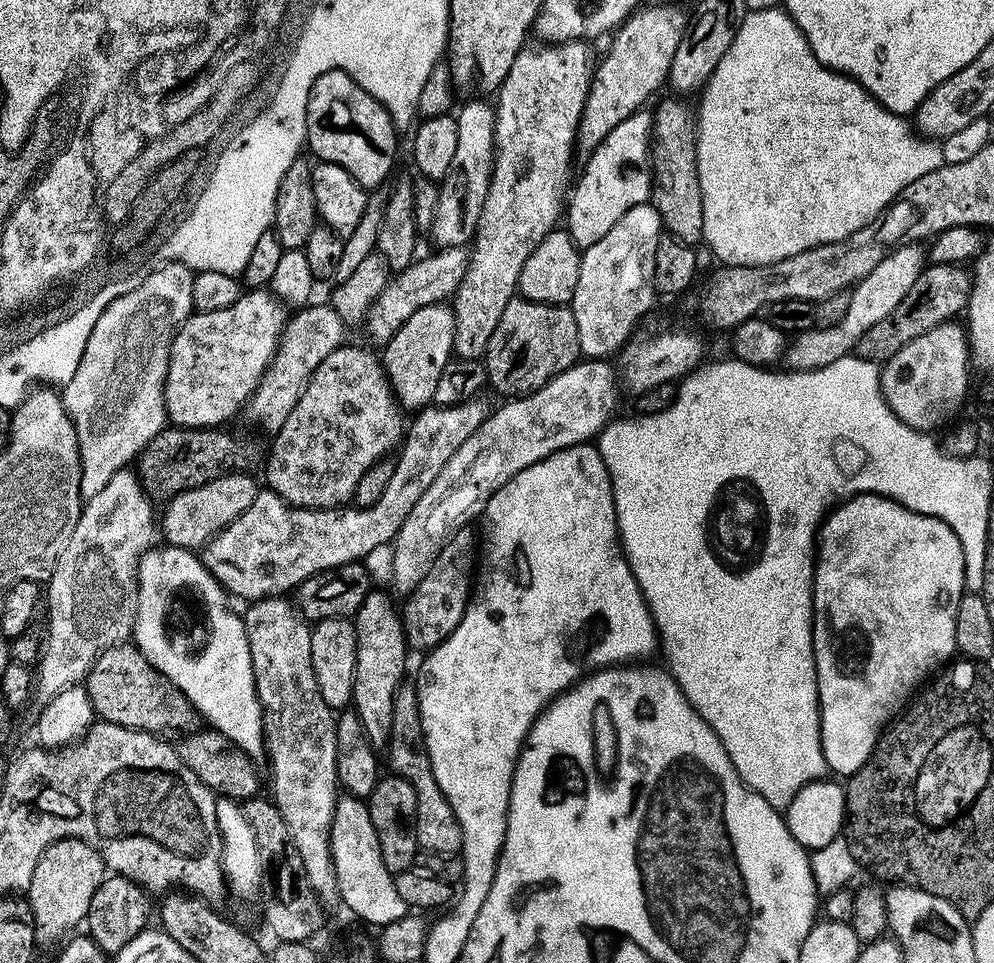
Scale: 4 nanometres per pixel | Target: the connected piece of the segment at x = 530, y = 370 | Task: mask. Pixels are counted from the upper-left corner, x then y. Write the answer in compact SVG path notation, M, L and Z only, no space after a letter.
M514 298L506 306L506 310L502 310L502 318L498 318L498 326L494 326L494 334L490 334L490 342L486 346L482 357L482 363L486 373L487 383L492 384L492 388L496 392L501 392L501 397L515 398L518 396L528 396L534 390L538 390L542 386L546 386L546 382L550 382L562 370L566 370L571 364L577 363L581 359L582 353L580 343L578 342L578 322L574 322L574 314L571 307L563 304L539 304L533 300L525 300L523 298Z

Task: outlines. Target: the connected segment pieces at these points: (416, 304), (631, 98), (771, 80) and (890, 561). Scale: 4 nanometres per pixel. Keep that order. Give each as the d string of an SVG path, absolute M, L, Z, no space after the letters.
M464 246L442 248L433 253L433 256L421 255L413 260L411 266L395 273L382 290L382 294L378 294L378 298L370 306L366 325L368 324L369 334L377 340L377 345L387 344L388 339L400 329L402 322L406 322L406 318L414 314L414 310L447 301L462 282L464 272L468 269L469 249Z
M648 4L633 10L611 33L608 53L601 60L599 57L595 65L582 118L576 127L574 152L581 161L591 158L602 138L606 138L618 122L626 122L626 118L641 111L647 105L644 103L660 87L665 87L670 62L674 62L674 50L678 50L678 42L682 42L688 17L689 13L676 4Z
M780 6L766 10L745 11L742 22L734 34L734 42L730 42L730 50L726 50L726 54L722 54L722 62L714 66L714 74L710 74L708 83L704 85L698 99L700 99L700 108L698 104L696 153L698 154L698 182L702 190L702 226L704 227L702 240L705 245L708 243L709 250L724 266L737 264L753 268L763 264L773 264L782 262L782 258L802 254L802 250L838 242L854 234L854 230L862 230L862 226L877 219L900 195L900 192L906 190L910 182L914 182L914 178L922 178L922 174L930 174L930 170L938 170L945 163L940 144L935 139L917 134L913 125L905 117L883 108L875 98L868 95L866 89L857 80L851 80L840 72L833 72L825 64L818 62L814 50L810 50L794 18Z
M871 494L850 496L843 502L837 503L832 511L823 517L818 531L818 539L814 544L812 653L815 656L816 689L819 690L820 745L823 748L825 765L831 771L833 769L842 774L841 777L851 776L872 756L872 751L883 733L884 727L901 711L905 701L929 679L928 672L935 673L937 669L947 665L957 655L955 618L958 614L960 599L966 593L966 587L964 587L964 548L960 545L960 540L961 537L958 533L950 530L950 526L946 522L933 516L918 514L913 508L902 506L898 501L892 500L888 496Z

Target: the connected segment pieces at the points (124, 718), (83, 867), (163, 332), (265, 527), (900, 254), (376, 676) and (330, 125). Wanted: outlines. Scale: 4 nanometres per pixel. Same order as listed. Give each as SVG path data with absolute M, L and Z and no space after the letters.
M118 643L105 648L92 665L84 687L93 713L100 720L153 734L182 728L190 730L197 725L198 713L185 694L159 673L151 659L133 643Z
M56 840L40 855L30 878L30 886L26 889L32 922L36 927L37 945L52 944L59 936L67 937L73 931L71 928L87 917L90 898L94 898L94 890L98 890L105 875L103 858L81 840Z
M164 262L153 268L149 276L142 283L131 290L128 294L115 295L99 309L100 317L95 317L91 325L91 332L86 342L86 350L82 356L82 362L78 362L78 370L74 370L74 378L63 385L62 399L64 408L68 411L68 416L72 419L72 424L76 427L76 437L80 446L80 495L85 501L93 498L94 494L99 494L105 489L106 484L113 478L116 472L125 469L130 460L135 461L140 453L144 451L156 435L166 427L166 413L164 411L164 383L168 373L168 363L170 362L170 350L172 349L172 339L181 324L188 321L189 316L194 311L192 302L192 279L194 277L193 269L186 264L179 262Z
M480 398L419 409L407 425L400 457L395 457L396 473L386 482L382 498L369 508L295 508L272 489L259 489L254 502L204 544L200 557L205 567L231 597L251 602L289 593L315 573L339 570L344 564L363 561L363 556L370 555L375 548L391 545L402 522L414 510L414 502L426 494L450 454L482 426L489 411L489 405L484 405Z
M919 243L893 248L886 258L882 258L882 262L878 262L878 266L874 266L874 270L870 270L870 274L866 274L866 278L851 289L850 306L846 306L846 314L837 324L829 328L813 326L791 337L786 351L787 367L794 372L809 372L830 366L830 362L838 362L838 358L849 355L855 349L858 338L862 338L870 326L882 322L882 318L886 318L886 314L890 314L890 310L906 298L910 286L914 286L918 274L925 267L926 252Z
M372 590L354 615L356 626L356 677L352 691L351 711L355 712L358 722L368 743L373 749L383 749L387 745L392 729L392 707L394 694L405 679L404 659L410 649L404 638L401 617L392 610L392 604L384 592Z
M332 68L322 73L308 92L308 107L305 108L306 144L320 155L321 161L337 164L351 174L365 190L376 190L392 172L396 164L396 135L398 129L392 116L351 74L340 68Z

